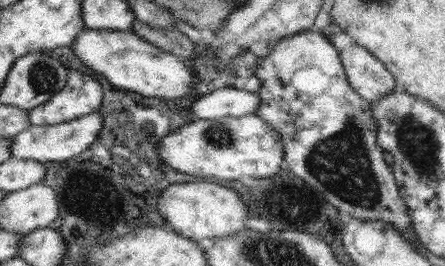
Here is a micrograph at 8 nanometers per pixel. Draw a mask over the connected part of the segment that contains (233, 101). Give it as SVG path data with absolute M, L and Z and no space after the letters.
M226 86L198 95L192 103L192 111L200 120L240 117L256 113L256 109L260 107L260 96L256 92Z

